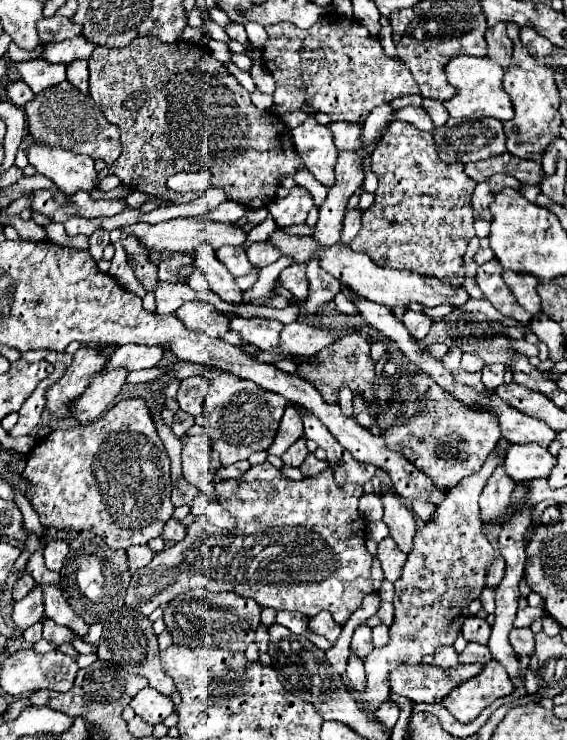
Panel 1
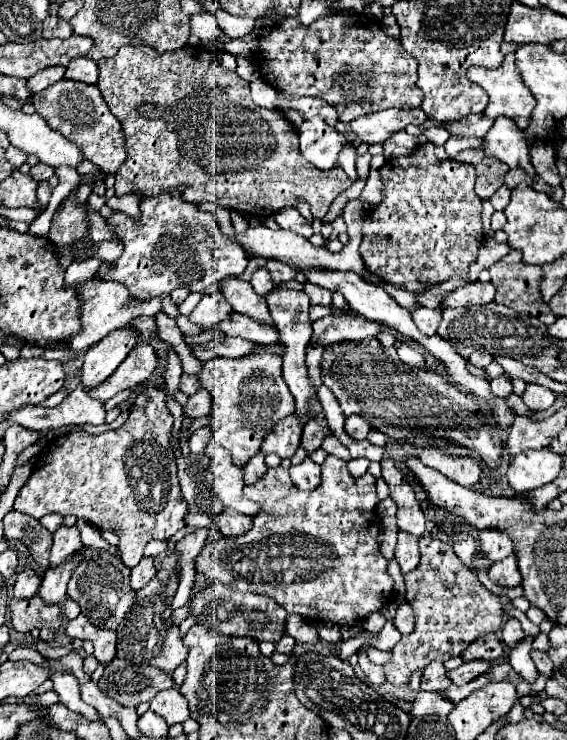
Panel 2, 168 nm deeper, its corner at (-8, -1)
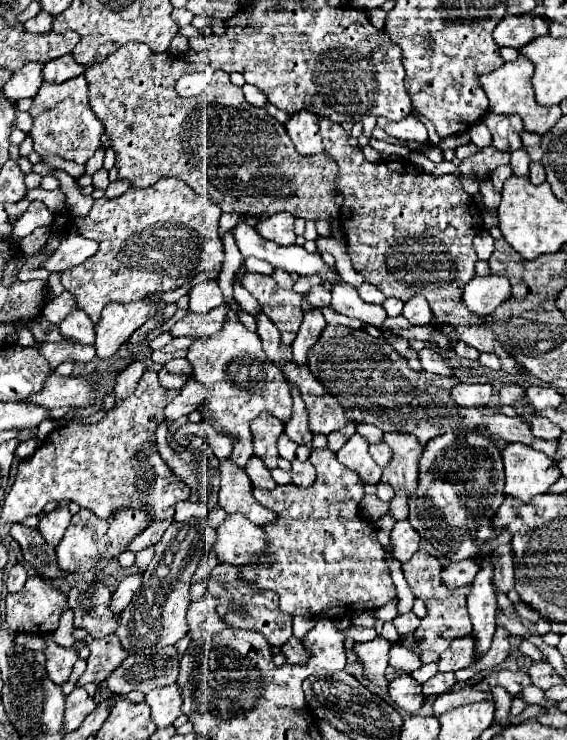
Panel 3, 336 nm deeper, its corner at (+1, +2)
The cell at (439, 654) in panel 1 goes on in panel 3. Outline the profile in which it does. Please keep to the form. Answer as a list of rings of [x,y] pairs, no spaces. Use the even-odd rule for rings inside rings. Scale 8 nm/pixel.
[[[399,675],[389,683],[391,699],[405,711],[415,713],[423,703],[423,687],[411,675]]]

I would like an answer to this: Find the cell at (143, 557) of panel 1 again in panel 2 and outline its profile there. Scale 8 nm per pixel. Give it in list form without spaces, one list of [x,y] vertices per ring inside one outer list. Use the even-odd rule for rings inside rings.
[[[142,558],[140,564],[136,568],[132,568],[132,574],[130,574],[130,586],[132,586],[132,590],[144,588],[154,576],[156,576],[154,558]]]

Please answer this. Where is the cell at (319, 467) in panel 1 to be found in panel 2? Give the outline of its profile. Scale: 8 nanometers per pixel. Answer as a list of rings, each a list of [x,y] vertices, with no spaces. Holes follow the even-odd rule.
[[[306,458],[298,466],[292,466],[290,476],[300,490],[314,490],[316,484],[320,486],[320,466],[314,464],[310,458]]]

